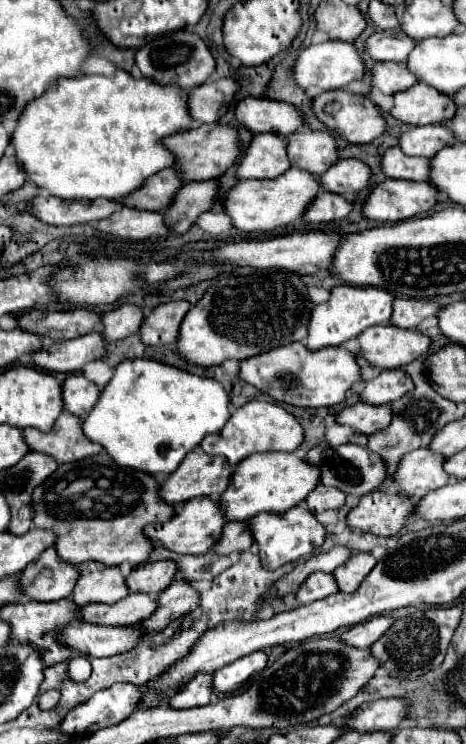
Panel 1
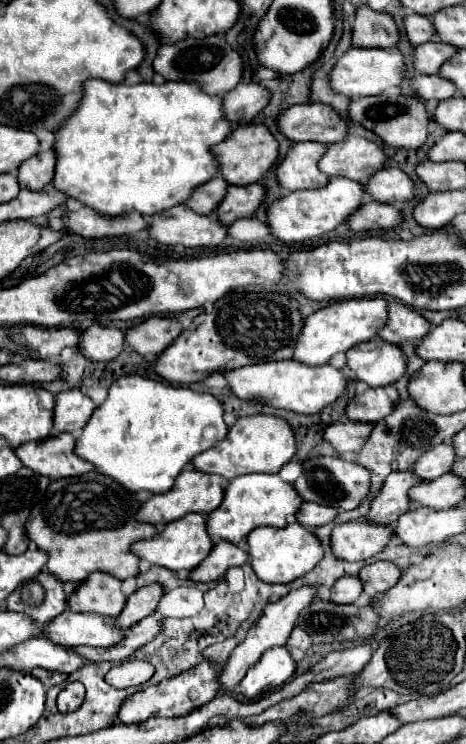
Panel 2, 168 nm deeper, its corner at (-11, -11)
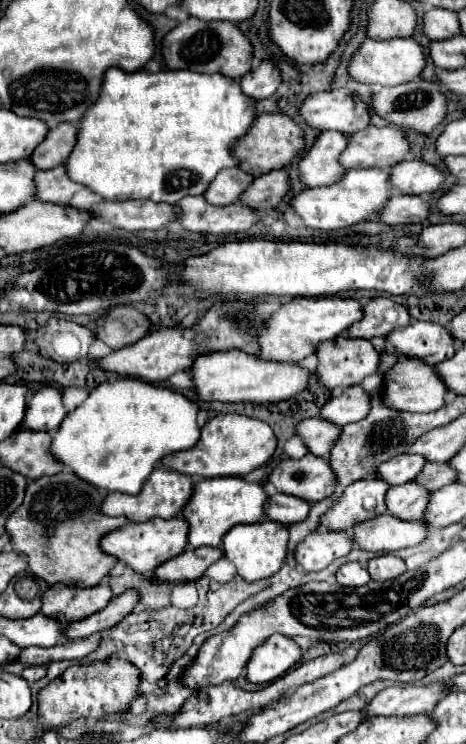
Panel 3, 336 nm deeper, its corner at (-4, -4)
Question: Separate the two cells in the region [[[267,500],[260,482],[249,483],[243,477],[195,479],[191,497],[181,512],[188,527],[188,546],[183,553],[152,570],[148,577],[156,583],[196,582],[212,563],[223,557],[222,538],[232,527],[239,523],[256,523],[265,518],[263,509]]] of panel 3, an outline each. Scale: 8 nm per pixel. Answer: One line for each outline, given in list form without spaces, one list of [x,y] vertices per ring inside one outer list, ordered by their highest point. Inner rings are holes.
[[[243,477],[195,479],[191,497],[181,512],[188,527],[188,546],[193,549],[205,546],[221,548],[222,538],[232,527],[239,523],[256,523],[265,518],[263,509],[267,500],[260,482],[249,483]]]
[[[187,546],[183,553],[156,567],[148,577],[156,583],[196,582],[205,575],[206,569],[221,557],[222,548],[205,546],[193,549]]]

